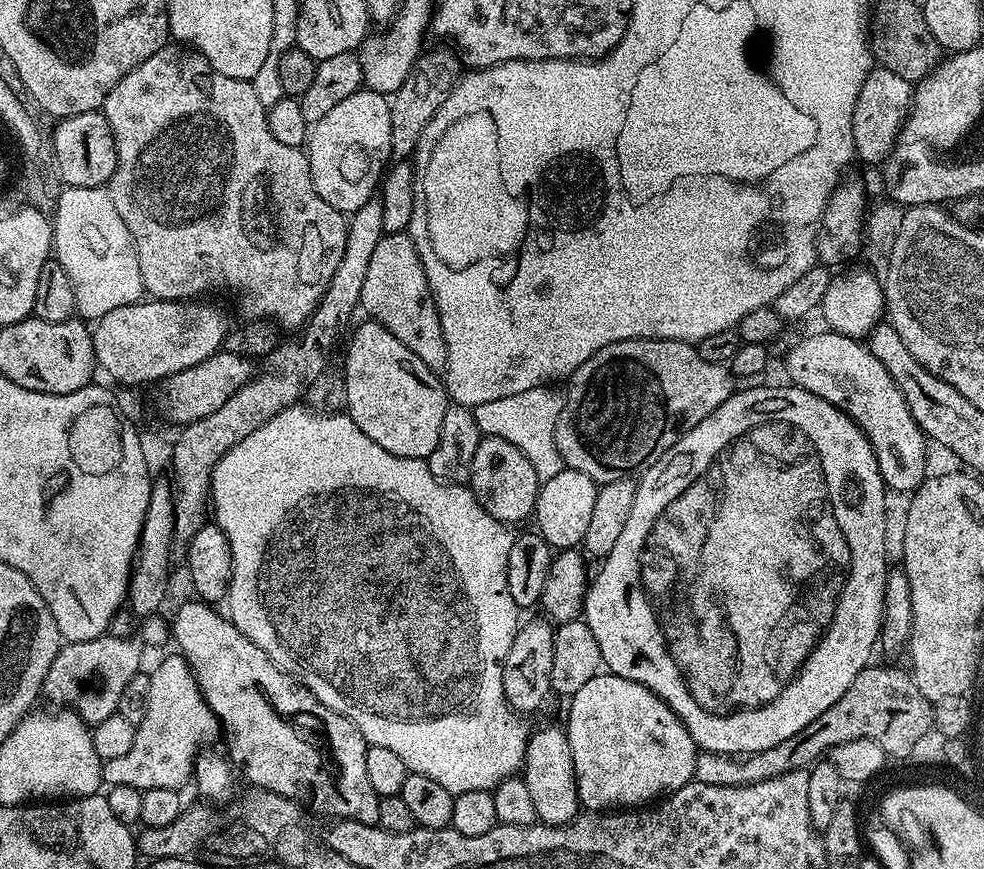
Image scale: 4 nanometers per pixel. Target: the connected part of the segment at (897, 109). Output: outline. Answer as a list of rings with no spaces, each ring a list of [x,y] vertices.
[[[883,66],[873,67],[868,81],[856,103],[856,154],[868,164],[883,165],[896,144],[896,137],[908,118],[908,109],[912,107],[913,81],[902,78]]]

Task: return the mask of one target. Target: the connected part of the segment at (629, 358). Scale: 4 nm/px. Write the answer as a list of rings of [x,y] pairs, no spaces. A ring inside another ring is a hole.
[[[687,340],[614,342],[610,346],[598,350],[598,354],[594,354],[586,362],[582,362],[582,366],[578,366],[578,370],[572,373],[567,384],[568,392],[566,391],[564,396],[564,409],[561,410],[561,416],[556,423],[556,445],[567,467],[586,474],[591,480],[596,481],[597,485],[614,482],[618,478],[635,473],[636,467],[639,469],[641,466],[658,462],[658,458],[662,458],[662,454],[666,454],[666,450],[670,450],[670,446],[674,446],[674,442],[678,442],[678,438],[682,434],[686,434],[691,428],[698,426],[698,422],[702,422],[702,418],[710,418],[710,414],[714,414],[714,410],[718,410],[718,406],[722,406],[722,402],[726,402],[726,398],[730,398],[734,391],[734,377],[731,371],[723,364],[706,362],[706,358],[702,358],[702,354],[698,354],[695,343]]]

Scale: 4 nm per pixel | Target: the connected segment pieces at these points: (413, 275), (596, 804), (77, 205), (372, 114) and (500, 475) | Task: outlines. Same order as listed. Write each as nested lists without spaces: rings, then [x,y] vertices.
[[[407,231],[389,232],[378,241],[366,269],[359,307],[365,308],[371,319],[386,326],[386,330],[390,330],[390,334],[406,346],[406,350],[418,354],[418,358],[422,358],[432,372],[442,374],[448,369],[442,322],[438,318],[422,258]]]
[[[598,674],[594,678],[590,678],[590,682],[586,682],[586,686],[582,686],[582,690],[578,690],[578,694],[574,694],[570,698],[572,704],[568,708],[568,724],[566,723],[566,731],[568,741],[570,742],[570,754],[574,754],[574,770],[576,771],[576,789],[580,795],[580,803],[587,811],[604,812],[605,810],[620,809],[632,810],[637,806],[648,806],[655,796],[659,798],[667,797],[669,794],[678,791],[682,786],[686,786],[694,778],[694,766],[698,749],[692,736],[686,730],[684,723],[676,717],[674,710],[665,700],[658,698],[646,686],[642,686],[633,680],[627,680],[621,676],[611,674]]]
[[[65,187],[58,198],[58,206],[51,221],[55,263],[60,264],[62,270],[66,270],[74,286],[77,313],[85,321],[97,322],[104,315],[109,314],[110,310],[130,306],[145,295],[136,248],[132,245],[132,235],[130,230],[126,230],[126,222],[122,222],[118,210],[114,210],[114,202],[107,190]]]
[[[361,90],[338,102],[338,106],[328,111],[326,118],[311,125],[306,151],[312,185],[318,198],[334,206],[334,210],[351,214],[377,195],[382,177],[393,159],[390,146],[391,109],[385,93]]]
[[[487,435],[481,439],[478,451],[474,453],[468,484],[486,514],[509,526],[522,523],[527,516],[529,519],[535,513],[536,495],[540,492],[541,483],[534,474],[530,459],[513,442]]]

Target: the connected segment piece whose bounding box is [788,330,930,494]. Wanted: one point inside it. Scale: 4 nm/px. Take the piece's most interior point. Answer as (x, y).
(841, 370)

